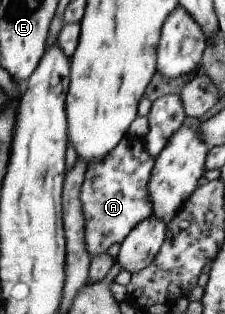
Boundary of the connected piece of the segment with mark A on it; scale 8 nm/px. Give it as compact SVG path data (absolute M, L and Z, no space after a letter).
M123 135L101 161L89 161L80 186L84 216L84 247L92 255L105 253L114 242L120 242L142 220L152 215L147 185L154 158L147 154L142 138Z

